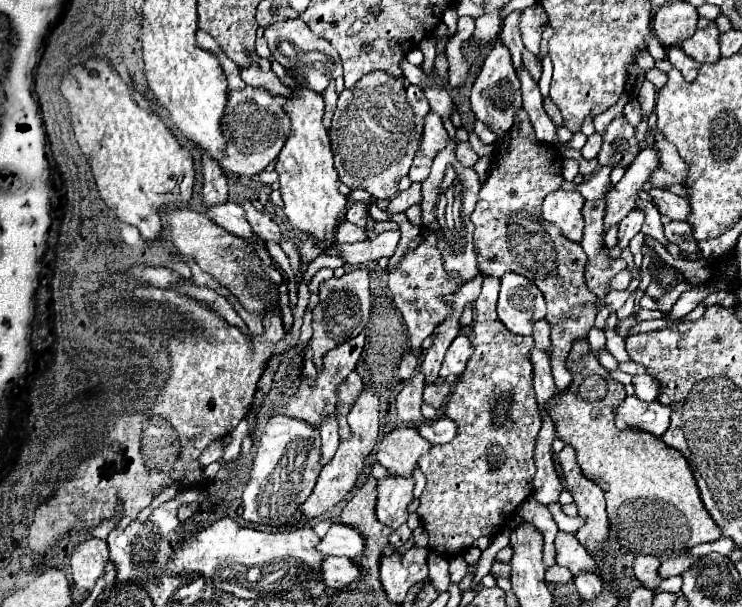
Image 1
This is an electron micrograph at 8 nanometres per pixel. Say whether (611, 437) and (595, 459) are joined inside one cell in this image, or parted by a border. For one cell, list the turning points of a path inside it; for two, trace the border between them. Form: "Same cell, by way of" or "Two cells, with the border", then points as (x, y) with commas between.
Same cell, by way of (595, 443)

